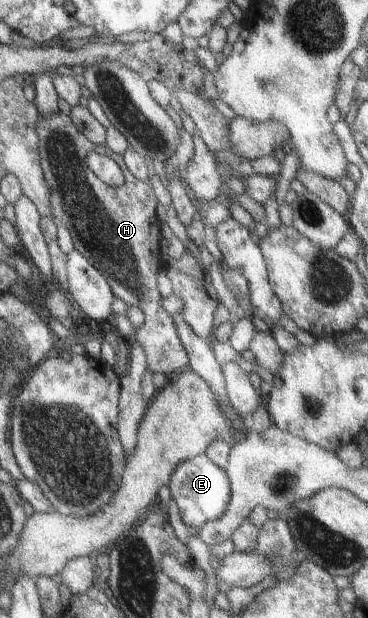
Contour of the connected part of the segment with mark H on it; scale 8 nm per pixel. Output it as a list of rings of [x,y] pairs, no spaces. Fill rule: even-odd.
[[[58,112],[58,113],[51,113],[51,115],[47,115],[47,117],[37,117],[37,121],[35,121],[35,129],[33,129],[33,131],[35,131],[35,135],[37,135],[37,155],[39,155],[39,167],[41,167],[41,171],[43,171],[43,179],[45,179],[45,183],[47,183],[47,189],[49,189],[49,211],[51,211],[51,217],[55,217],[55,219],[57,219],[57,221],[59,221],[59,223],[60,223],[60,224],[63,224],[63,226],[64,226],[64,227],[65,227],[65,228],[66,228],[66,229],[67,229],[67,230],[68,230],[68,231],[69,231],[69,234],[70,234],[70,235],[71,235],[71,240],[72,240],[72,241],[73,241],[73,249],[75,249],[75,251],[77,251],[77,252],[79,252],[79,253],[80,253],[80,255],[81,255],[81,256],[82,256],[82,257],[85,257],[85,259],[87,259],[87,260],[88,260],[88,261],[89,261],[89,262],[90,262],[90,263],[91,263],[91,264],[92,264],[92,265],[93,265],[93,267],[95,267],[95,269],[97,269],[97,271],[99,271],[99,273],[101,273],[101,275],[103,275],[103,277],[105,277],[105,281],[107,281],[107,285],[109,285],[109,288],[110,288],[110,289],[111,289],[111,293],[113,293],[113,296],[114,296],[114,297],[116,297],[116,298],[119,298],[119,299],[120,299],[120,300],[121,300],[121,301],[122,301],[122,302],[123,302],[123,303],[125,303],[125,304],[127,304],[127,305],[130,305],[130,306],[139,306],[139,309],[140,309],[140,311],[141,311],[141,312],[142,312],[142,315],[143,315],[143,316],[144,316],[144,319],[143,319],[143,322],[142,322],[142,323],[141,323],[141,324],[140,324],[140,325],[139,325],[139,326],[137,326],[137,327],[136,327],[136,329],[135,329],[135,331],[136,331],[136,332],[135,332],[135,333],[134,333],[134,334],[133,334],[133,336],[132,336],[132,337],[131,337],[131,340],[130,340],[130,341],[129,341],[129,342],[135,342],[135,343],[137,343],[137,345],[139,345],[139,347],[141,347],[141,349],[143,349],[143,353],[145,353],[145,359],[146,359],[146,367],[147,367],[147,369],[149,369],[149,371],[151,371],[151,372],[152,372],[152,373],[162,373],[162,374],[163,374],[163,375],[164,375],[164,376],[165,376],[165,377],[167,377],[167,378],[168,378],[168,377],[170,377],[170,376],[172,376],[172,375],[175,375],[175,374],[176,374],[176,373],[177,373],[177,372],[178,372],[178,371],[179,371],[179,370],[180,370],[180,369],[182,369],[182,368],[183,368],[183,367],[185,367],[185,366],[187,366],[187,365],[188,365],[188,358],[187,358],[187,355],[186,355],[186,352],[185,352],[185,351],[184,351],[184,350],[183,350],[183,347],[182,347],[182,346],[181,346],[181,343],[180,343],[180,342],[179,342],[179,339],[178,339],[178,338],[177,338],[177,333],[176,333],[176,330],[175,330],[175,327],[174,327],[174,324],[173,324],[173,321],[172,321],[172,317],[171,317],[171,316],[169,316],[169,315],[167,315],[167,313],[165,313],[165,311],[163,311],[163,309],[159,309],[159,299],[160,299],[160,295],[159,295],[159,294],[158,294],[158,293],[157,293],[157,291],[156,291],[156,290],[155,290],[155,287],[156,287],[156,285],[155,285],[155,283],[156,283],[156,278],[157,278],[157,277],[158,277],[158,273],[159,273],[159,272],[160,272],[160,271],[162,271],[162,258],[160,258],[160,256],[159,256],[159,252],[158,252],[158,248],[159,248],[159,240],[160,240],[160,239],[161,239],[161,236],[160,236],[160,223],[159,223],[159,222],[158,222],[158,220],[157,220],[157,219],[156,219],[156,214],[155,214],[155,208],[156,208],[156,206],[157,206],[157,205],[158,205],[158,203],[157,203],[157,201],[156,201],[156,198],[155,198],[155,197],[154,197],[154,193],[153,193],[153,191],[152,191],[152,188],[151,188],[151,186],[150,186],[150,184],[149,184],[149,182],[148,182],[148,181],[138,181],[138,180],[137,180],[137,179],[135,179],[135,177],[132,177],[132,176],[131,176],[131,175],[130,175],[130,174],[129,174],[129,173],[128,173],[128,171],[127,171],[127,170],[126,170],[126,169],[124,169],[124,166],[123,166],[123,161],[122,161],[122,160],[121,160],[121,155],[116,155],[116,154],[115,154],[115,153],[112,153],[112,152],[111,152],[111,151],[109,151],[109,149],[107,149],[107,147],[105,147],[105,145],[104,145],[104,144],[98,144],[98,145],[95,145],[95,143],[91,143],[91,141],[88,141],[88,140],[87,140],[87,139],[86,139],[86,138],[85,138],[85,137],[83,137],[83,135],[81,135],[81,133],[79,133],[79,131],[76,131],[76,129],[75,129],[75,127],[73,127],[73,123],[71,123],[71,119],[69,119],[69,117],[68,117],[68,116],[67,116],[67,115],[64,115],[64,114],[63,114],[63,113],[60,113],[60,112]],[[74,149],[93,149],[93,150],[94,150],[94,152],[96,152],[96,153],[99,153],[99,154],[104,154],[104,155],[105,155],[105,156],[106,156],[106,157],[109,157],[109,159],[111,159],[111,160],[112,160],[112,161],[113,161],[113,162],[114,162],[114,163],[117,163],[117,165],[119,165],[119,167],[120,167],[120,168],[122,168],[122,169],[124,169],[124,170],[123,170],[123,176],[124,176],[124,181],[123,181],[123,183],[121,183],[121,185],[119,185],[119,186],[109,186],[109,185],[106,185],[106,184],[105,184],[105,183],[102,183],[102,182],[101,182],[101,181],[100,181],[100,180],[99,180],[99,179],[97,179],[97,177],[95,177],[95,175],[93,175],[93,173],[91,173],[91,171],[89,171],[89,169],[88,169],[88,168],[87,168],[87,167],[86,167],[86,166],[85,166],[85,163],[84,163],[84,161],[83,161],[83,159],[79,159],[79,157],[77,157],[77,156],[76,156],[76,153],[75,153],[75,151],[74,151]]]

